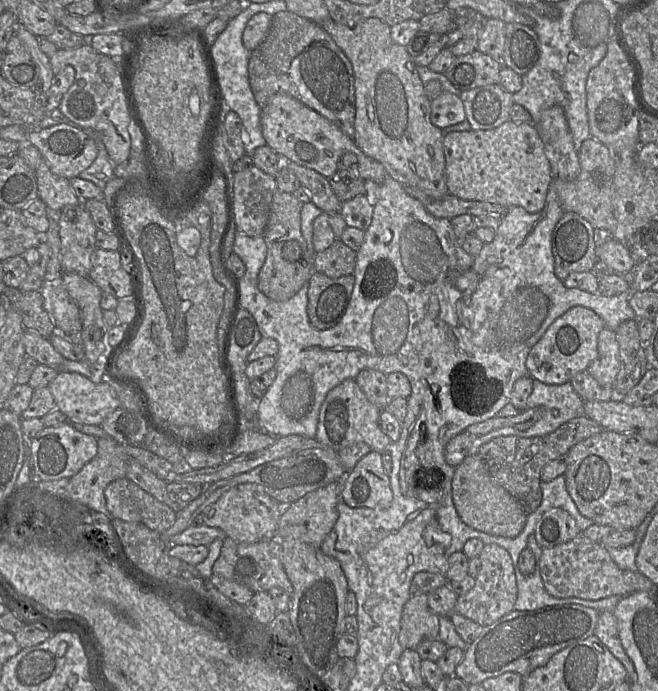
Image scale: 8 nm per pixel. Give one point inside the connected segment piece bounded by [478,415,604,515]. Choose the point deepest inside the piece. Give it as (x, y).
(516, 463)

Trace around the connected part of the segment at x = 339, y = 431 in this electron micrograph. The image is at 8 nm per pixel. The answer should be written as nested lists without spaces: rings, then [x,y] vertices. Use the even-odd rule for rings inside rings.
[[[347,379],[328,392],[320,408],[315,438],[337,452],[355,443],[365,443],[373,451],[384,452],[392,441],[380,427],[380,414],[381,409],[367,399],[356,379]]]

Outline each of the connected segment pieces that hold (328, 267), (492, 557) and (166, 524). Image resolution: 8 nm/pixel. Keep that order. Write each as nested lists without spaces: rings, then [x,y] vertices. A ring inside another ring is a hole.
[[[336,239],[330,247],[315,254],[314,271],[329,278],[352,275],[356,266],[356,254],[357,252]]]
[[[486,544],[479,559],[481,569],[475,578],[475,585],[467,593],[458,596],[455,612],[485,627],[515,610],[518,587],[512,558],[507,550],[497,544]]]
[[[127,478],[111,482],[104,491],[113,518],[140,522],[159,533],[169,529],[177,513]]]

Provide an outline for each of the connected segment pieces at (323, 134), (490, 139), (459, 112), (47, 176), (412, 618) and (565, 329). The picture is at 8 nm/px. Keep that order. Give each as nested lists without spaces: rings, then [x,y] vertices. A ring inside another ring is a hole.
[[[277,93],[270,98],[268,104],[261,109],[260,123],[266,145],[281,157],[312,169],[327,179],[361,179],[382,183],[388,175],[381,163],[366,156],[339,127],[288,94]]]
[[[510,119],[490,130],[449,132],[443,138],[443,149],[449,194],[506,208],[519,206],[532,214],[544,208],[554,177],[533,123],[516,123]]]
[[[443,90],[431,100],[430,120],[440,129],[463,122],[466,119],[464,104],[458,95]]]
[[[43,158],[35,173],[38,197],[49,209],[61,211],[66,206],[78,206],[82,203],[73,191],[69,179],[52,173]]]
[[[425,593],[411,596],[402,611],[399,641],[404,649],[416,650],[424,640],[438,639],[439,616],[432,612]]]
[[[582,306],[571,308],[549,326],[530,350],[526,360],[528,375],[550,385],[570,382],[576,374],[587,370],[596,359],[598,336],[604,327],[604,321],[593,310]]]

